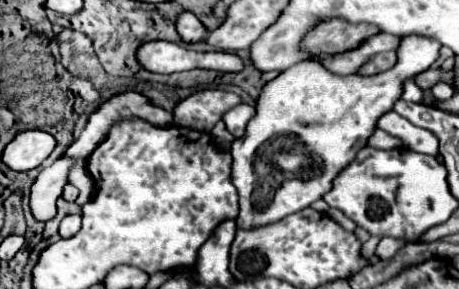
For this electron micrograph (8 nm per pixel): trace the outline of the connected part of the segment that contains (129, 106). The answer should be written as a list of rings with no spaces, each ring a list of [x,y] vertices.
[[[120,92],[114,94],[110,100],[102,102],[88,118],[82,134],[74,144],[66,150],[68,156],[88,156],[108,134],[108,128],[124,118],[140,116],[142,120],[150,120],[150,124],[158,126],[170,126],[172,124],[172,112],[168,112],[162,106],[156,106],[150,98],[146,98],[140,92]]]

